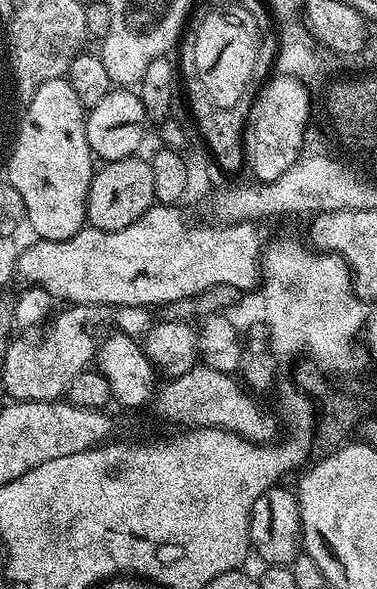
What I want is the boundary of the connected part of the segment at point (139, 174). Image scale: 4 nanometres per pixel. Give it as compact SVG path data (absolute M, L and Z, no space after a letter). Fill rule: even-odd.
M141 156L104 163L94 173L89 185L89 207L85 213L88 225L103 232L119 232L127 224L135 224L143 212L155 205L155 176L148 161Z

